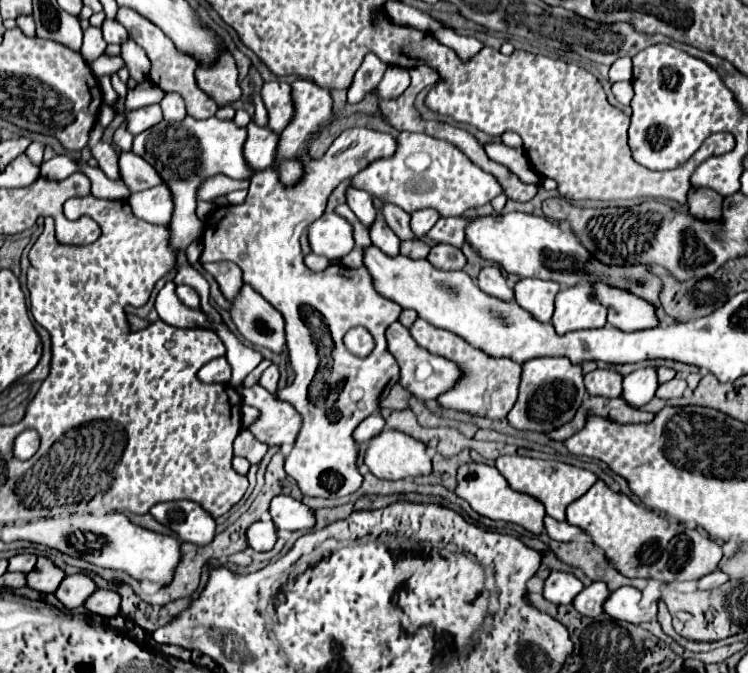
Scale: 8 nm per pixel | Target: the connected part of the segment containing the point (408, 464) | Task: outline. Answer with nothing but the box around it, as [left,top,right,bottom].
[364,429,432,479]

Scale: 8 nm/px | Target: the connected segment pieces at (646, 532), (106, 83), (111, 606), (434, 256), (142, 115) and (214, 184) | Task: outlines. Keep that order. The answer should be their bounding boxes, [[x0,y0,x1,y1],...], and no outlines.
[[566,481,722,581],[98,75,118,105],[86,589,120,617],[428,243,466,269],[126,105,162,135],[198,175,250,201]]

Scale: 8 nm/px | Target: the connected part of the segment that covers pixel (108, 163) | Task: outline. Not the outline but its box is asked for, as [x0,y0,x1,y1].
[88,123,118,179]

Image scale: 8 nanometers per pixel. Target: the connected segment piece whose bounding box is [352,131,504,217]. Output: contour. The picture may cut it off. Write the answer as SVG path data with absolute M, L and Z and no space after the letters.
M402 131L398 135L398 149L394 157L370 163L366 169L352 177L352 185L356 189L368 191L380 201L396 203L404 211L432 207L440 211L442 217L464 215L468 209L482 207L504 193L494 175L476 167L460 149L448 141L410 131Z

